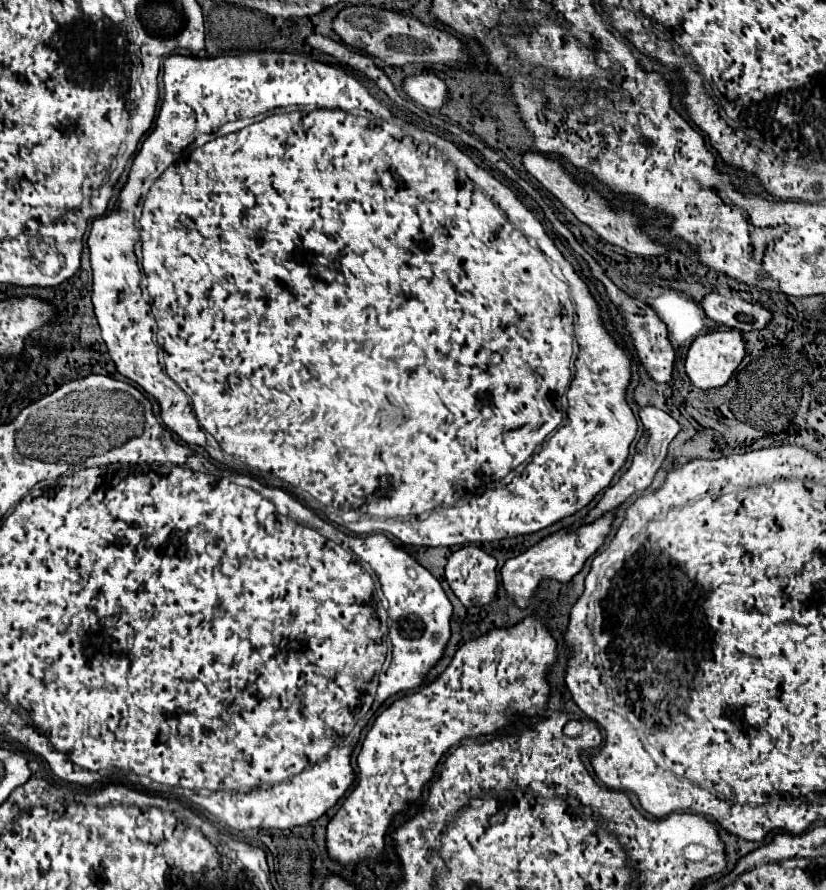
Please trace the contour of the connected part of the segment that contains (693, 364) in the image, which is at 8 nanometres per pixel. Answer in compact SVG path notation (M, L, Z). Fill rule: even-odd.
M725 329L725 331L713 331L707 335L699 335L693 345L689 347L687 361L685 361L685 371L693 385L701 389L715 389L721 385L727 385L731 379L733 371L739 367L739 361L743 361L745 353L745 341L743 341L743 331L735 329Z

